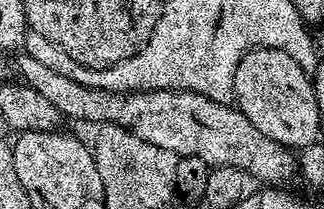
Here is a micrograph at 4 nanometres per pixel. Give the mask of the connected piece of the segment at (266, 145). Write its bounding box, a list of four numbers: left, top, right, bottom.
[19,54,297,186]

